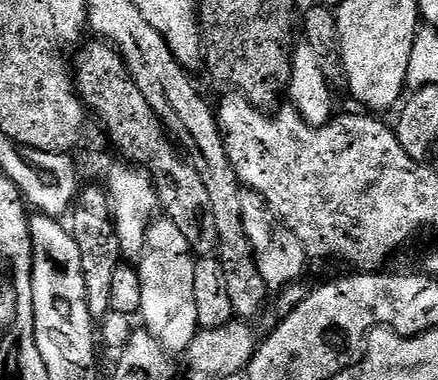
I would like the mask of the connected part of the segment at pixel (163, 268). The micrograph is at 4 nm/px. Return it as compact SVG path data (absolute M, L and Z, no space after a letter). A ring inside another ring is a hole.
M165 218L155 219L146 235L146 249L137 265L142 287L140 320L152 338L169 354L181 354L200 331L196 318L196 290L192 290L196 282L195 259L188 238L180 234L176 225Z

